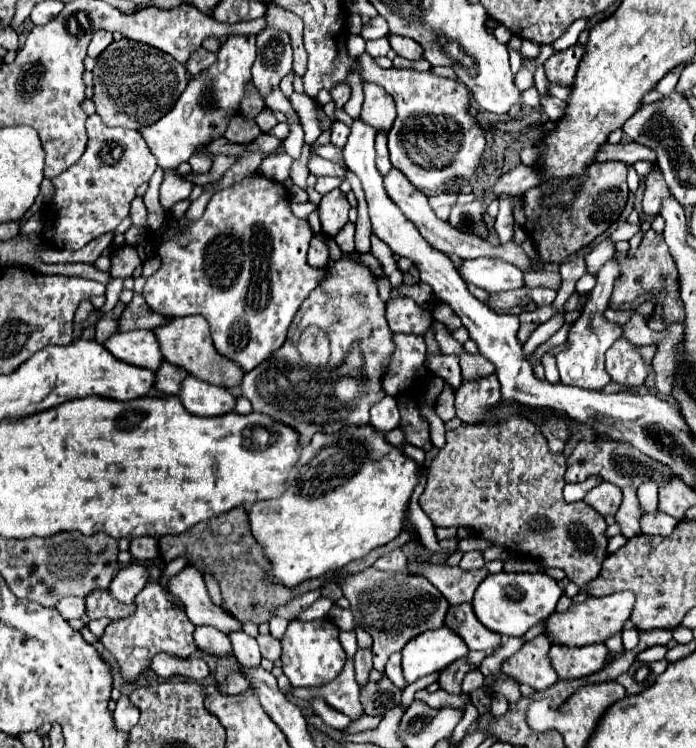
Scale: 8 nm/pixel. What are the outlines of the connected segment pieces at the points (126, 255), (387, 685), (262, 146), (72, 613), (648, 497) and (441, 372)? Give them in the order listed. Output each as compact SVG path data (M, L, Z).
M122 245L114 249L110 259L112 259L112 267L110 267L112 277L132 277L134 269L142 263L136 253L136 247L132 245Z
M384 677L378 683L370 681L360 691L360 701L364 705L366 715L384 715L392 707L400 705L400 695L402 695L402 691L396 691L396 687L392 687L392 681L388 677Z
M260 135L256 141L250 143L250 151L248 151L248 153L252 153L252 151L264 151L264 153L270 153L270 151L274 151L280 143L282 143L282 141L276 139L276 137L272 137L272 135Z
M66 597L56 605L56 609L64 619L80 619L86 613L86 601L82 597Z
M654 481L640 485L638 487L638 499L640 499L640 505L646 513L658 511L658 485Z
M436 355L426 359L426 367L434 371L438 377L442 377L454 391L462 385L458 355Z

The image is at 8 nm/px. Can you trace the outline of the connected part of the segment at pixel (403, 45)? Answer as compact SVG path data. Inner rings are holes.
M388 35L388 41L390 41L390 47L396 51L396 55L400 55L404 59L420 59L422 57L422 47L414 39Z

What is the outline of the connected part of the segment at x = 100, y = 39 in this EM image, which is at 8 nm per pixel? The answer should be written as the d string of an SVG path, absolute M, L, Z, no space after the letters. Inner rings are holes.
M96 31L94 37L92 37L92 41L90 41L90 45L88 45L88 57L96 59L110 43L112 43L112 33L108 33L108 31Z

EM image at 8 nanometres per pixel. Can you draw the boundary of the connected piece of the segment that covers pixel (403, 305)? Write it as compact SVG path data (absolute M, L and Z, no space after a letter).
M400 297L400 299L390 299L386 303L386 319L388 319L388 325L394 333L402 331L402 333L424 335L430 325L432 313L418 307L414 303L414 299Z

